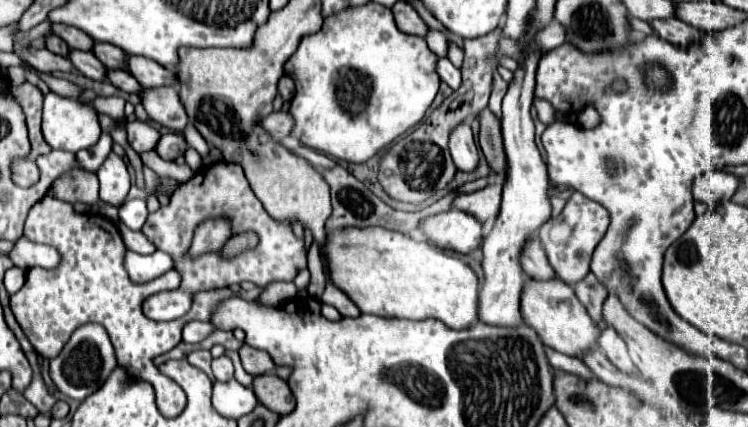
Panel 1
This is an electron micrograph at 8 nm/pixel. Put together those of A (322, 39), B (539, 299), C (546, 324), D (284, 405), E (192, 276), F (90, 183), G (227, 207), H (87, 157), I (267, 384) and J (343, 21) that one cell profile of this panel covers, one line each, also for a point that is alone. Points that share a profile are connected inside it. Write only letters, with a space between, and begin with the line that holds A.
A J
B C
D I
E G
F
H

